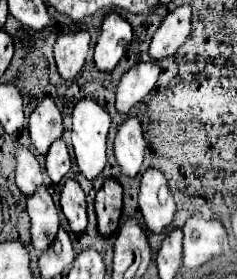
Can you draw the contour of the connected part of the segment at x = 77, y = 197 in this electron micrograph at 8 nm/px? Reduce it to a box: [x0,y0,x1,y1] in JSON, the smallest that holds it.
[60,180,86,234]

